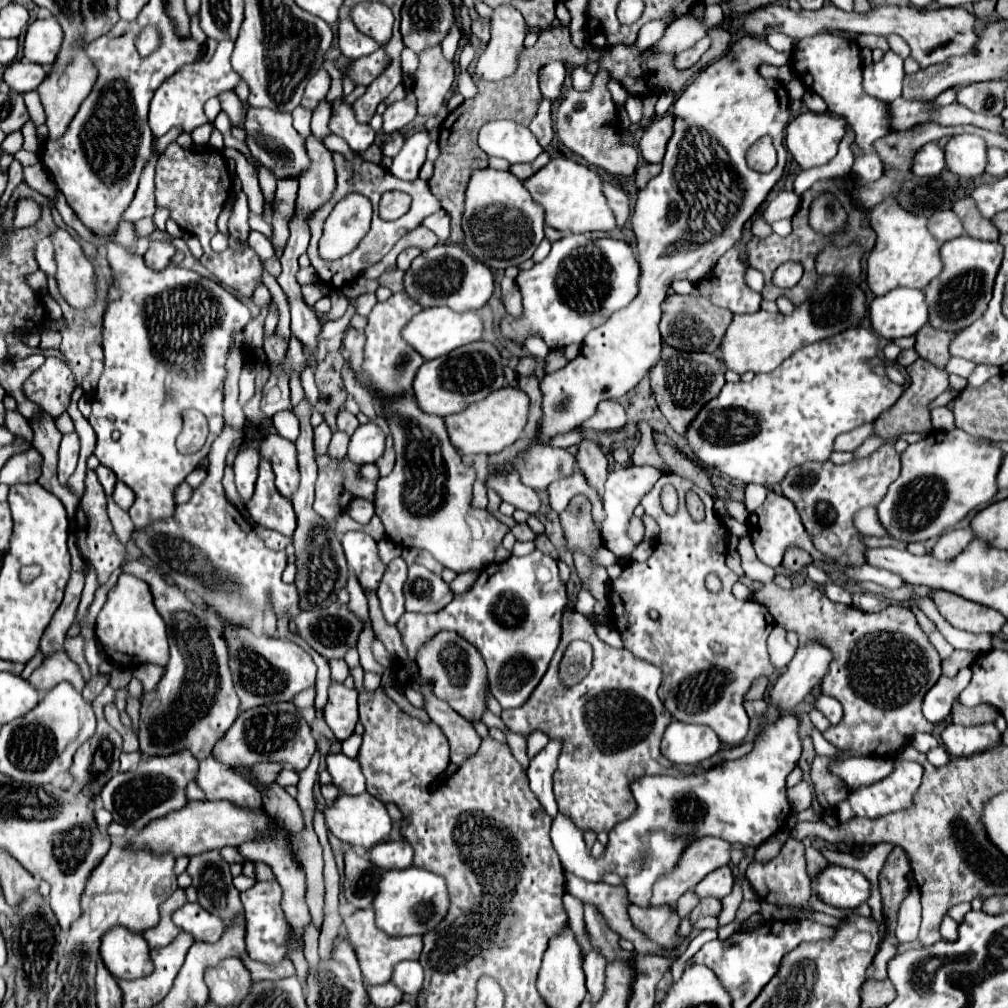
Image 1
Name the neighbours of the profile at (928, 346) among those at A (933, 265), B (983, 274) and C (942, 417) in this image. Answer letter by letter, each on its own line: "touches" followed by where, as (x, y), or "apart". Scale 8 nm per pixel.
A: apart
B: touches (941, 328)
C: apart

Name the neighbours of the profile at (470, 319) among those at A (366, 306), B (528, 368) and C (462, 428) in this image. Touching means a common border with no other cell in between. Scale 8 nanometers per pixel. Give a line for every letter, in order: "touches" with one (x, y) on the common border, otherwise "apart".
A: apart
B: apart
C: apart

